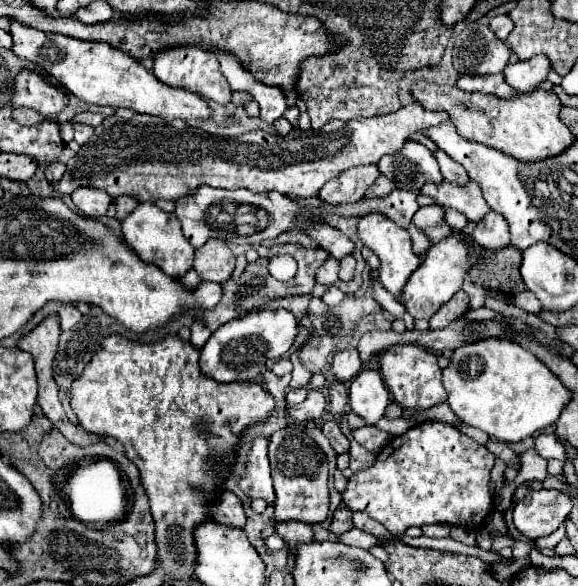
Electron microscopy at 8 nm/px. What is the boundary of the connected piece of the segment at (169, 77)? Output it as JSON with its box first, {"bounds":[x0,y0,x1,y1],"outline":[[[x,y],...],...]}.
{"bounds":[154,46,232,104],"outline":[[[178,46],[178,48],[170,48],[154,56],[154,76],[170,86],[192,90],[218,104],[230,104],[230,98],[232,98],[232,90],[222,76],[218,58],[196,46]]]}

